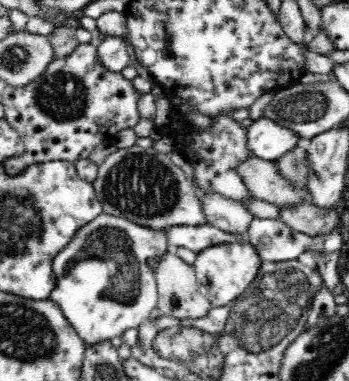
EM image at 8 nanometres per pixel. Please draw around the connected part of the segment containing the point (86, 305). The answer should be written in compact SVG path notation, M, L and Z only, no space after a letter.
M102 213L83 226L73 240L52 260L56 286L49 300L59 305L68 323L84 343L98 343L121 336L128 328L138 326L151 316L158 303L155 267L167 252L169 228L147 228L125 218Z

